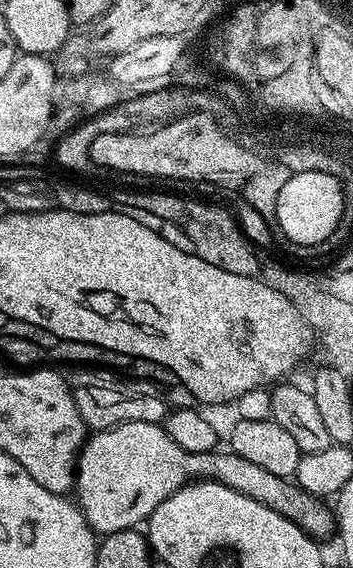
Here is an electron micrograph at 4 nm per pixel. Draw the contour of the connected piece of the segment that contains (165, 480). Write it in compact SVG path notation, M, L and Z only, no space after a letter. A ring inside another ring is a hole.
M126 422L113 428L107 428L104 432L93 431L84 441L80 449L80 458L76 462L76 482L74 485L74 496L78 501L78 507L84 513L86 522L97 534L110 532L127 532L143 525L154 510L166 498L170 498L185 484L197 480L217 480L220 484L230 486L266 506L270 506L278 514L293 520L302 531L313 538L333 535L334 512L328 508L323 499L317 498L303 492L291 479L270 474L262 470L262 466L254 466L254 462L246 462L246 458L238 458L231 450L189 450L178 446L174 438L164 427L150 422Z

